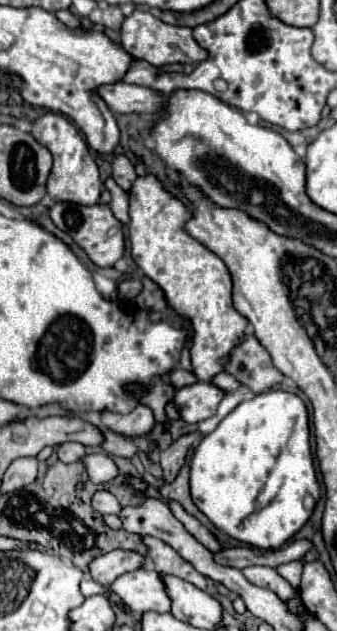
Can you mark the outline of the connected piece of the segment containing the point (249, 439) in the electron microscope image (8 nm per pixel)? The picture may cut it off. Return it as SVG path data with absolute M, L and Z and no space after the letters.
M272 389L240 403L212 433L202 437L194 451L190 465L190 489L194 505L214 523L216 529L224 531L236 541L258 549L282 547L310 519L316 504L314 497L320 495L308 431L306 405L294 393Z

